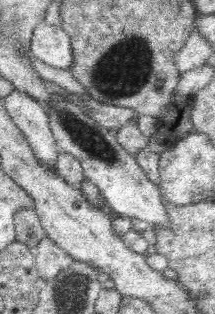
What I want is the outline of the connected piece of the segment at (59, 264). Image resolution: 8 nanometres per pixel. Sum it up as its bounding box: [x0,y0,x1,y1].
[33,239,73,281]

